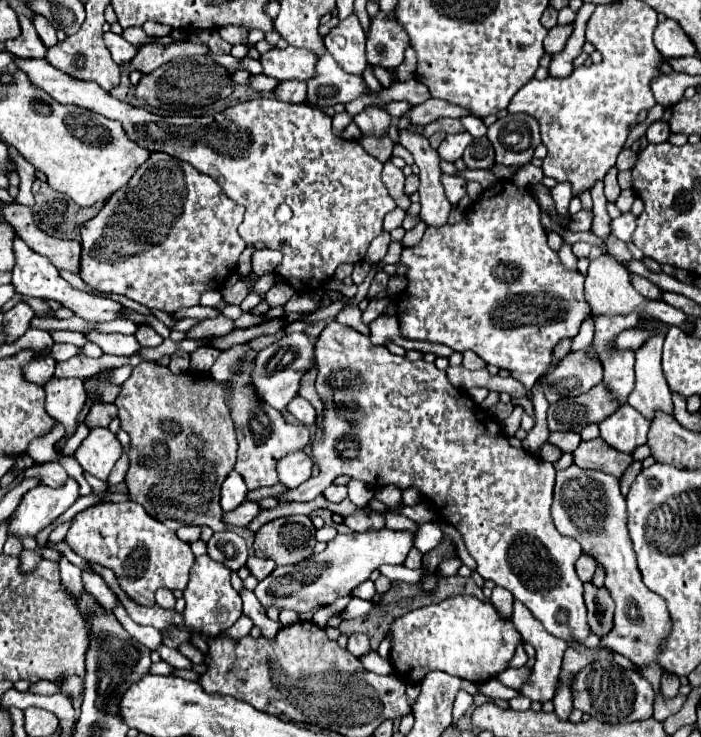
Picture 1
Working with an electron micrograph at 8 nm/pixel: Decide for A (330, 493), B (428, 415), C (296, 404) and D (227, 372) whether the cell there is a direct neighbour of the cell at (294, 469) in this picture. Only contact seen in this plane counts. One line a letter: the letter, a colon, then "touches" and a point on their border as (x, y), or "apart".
A: apart
B: touches (299, 485)
C: apart
D: touches (281, 458)

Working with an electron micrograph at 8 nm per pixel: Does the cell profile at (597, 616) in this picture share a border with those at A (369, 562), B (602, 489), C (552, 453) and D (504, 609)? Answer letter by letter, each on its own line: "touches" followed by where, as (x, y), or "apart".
A: apart
B: touches (614, 610)
C: apart
D: apart

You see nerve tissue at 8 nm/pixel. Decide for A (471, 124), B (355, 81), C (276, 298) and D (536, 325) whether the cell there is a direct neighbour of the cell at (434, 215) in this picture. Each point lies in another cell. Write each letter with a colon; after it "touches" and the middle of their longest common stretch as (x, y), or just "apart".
A: apart
B: apart
C: apart
D: touches (437, 226)

